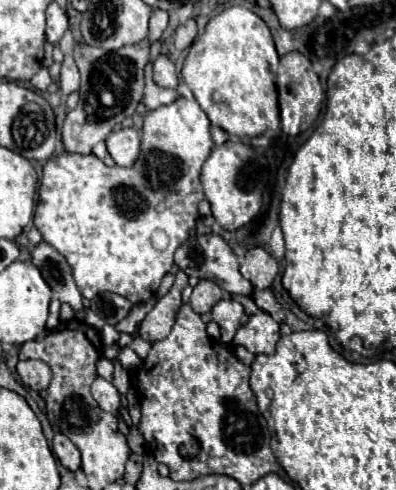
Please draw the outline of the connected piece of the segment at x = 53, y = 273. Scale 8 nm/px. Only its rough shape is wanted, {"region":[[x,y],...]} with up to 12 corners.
{"region":[[39,242],[31,262],[57,300],[75,312],[83,296],[71,266],[51,244]]}

